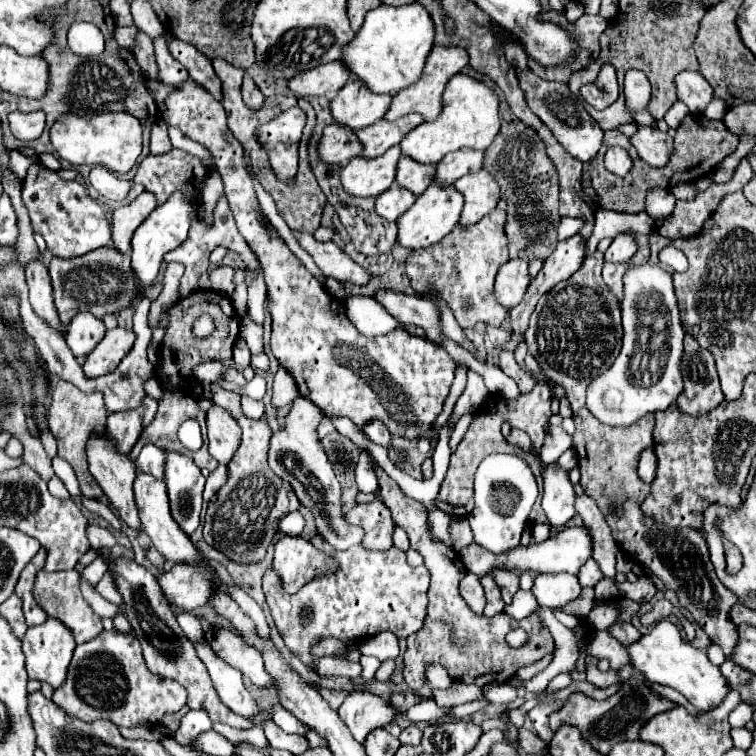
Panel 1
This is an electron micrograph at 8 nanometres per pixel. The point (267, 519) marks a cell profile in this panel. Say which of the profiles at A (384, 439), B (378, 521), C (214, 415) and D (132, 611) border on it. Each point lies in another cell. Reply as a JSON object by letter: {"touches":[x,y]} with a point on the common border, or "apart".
{"A":"apart","B":"apart","C":{"touches":[239,427]},"D":"apart"}

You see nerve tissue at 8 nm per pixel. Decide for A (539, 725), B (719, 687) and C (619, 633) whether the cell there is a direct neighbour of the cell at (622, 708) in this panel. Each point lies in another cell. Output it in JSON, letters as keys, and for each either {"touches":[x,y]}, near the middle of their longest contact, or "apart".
{"A":{"touches":[551,714]},"B":{"touches":[641,673]},"C":"apart"}

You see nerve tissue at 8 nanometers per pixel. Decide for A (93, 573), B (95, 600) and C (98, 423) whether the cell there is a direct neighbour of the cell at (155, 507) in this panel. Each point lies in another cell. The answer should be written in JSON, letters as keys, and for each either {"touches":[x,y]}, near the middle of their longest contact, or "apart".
{"A":"apart","B":"apart","C":"apart"}

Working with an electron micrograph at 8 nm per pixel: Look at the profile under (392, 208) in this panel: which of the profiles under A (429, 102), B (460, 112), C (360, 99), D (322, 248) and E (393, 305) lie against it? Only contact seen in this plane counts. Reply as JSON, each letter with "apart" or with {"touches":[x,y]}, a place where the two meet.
{"A":"apart","B":"apart","C":"apart","D":"apart","E":"apart"}

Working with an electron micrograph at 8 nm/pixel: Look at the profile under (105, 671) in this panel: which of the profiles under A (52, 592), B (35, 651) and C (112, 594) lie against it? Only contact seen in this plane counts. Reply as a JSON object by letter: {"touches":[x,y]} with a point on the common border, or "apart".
{"A":{"touches":[91,638]},"B":{"touches":[67,668]},"C":"apart"}

